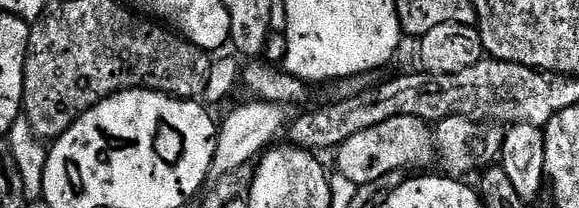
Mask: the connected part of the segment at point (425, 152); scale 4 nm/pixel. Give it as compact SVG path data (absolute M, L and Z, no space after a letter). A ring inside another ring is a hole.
M412 117L390 118L389 121L382 122L380 125L372 126L368 130L354 134L352 138L346 141L338 148L335 153L336 168L338 172L346 177L352 176L350 182L357 186L363 184L372 184L375 180L380 180L383 176L388 176L391 172L400 172L403 168L418 168L420 170L423 164L433 163L434 160L434 132L430 124L426 121Z

